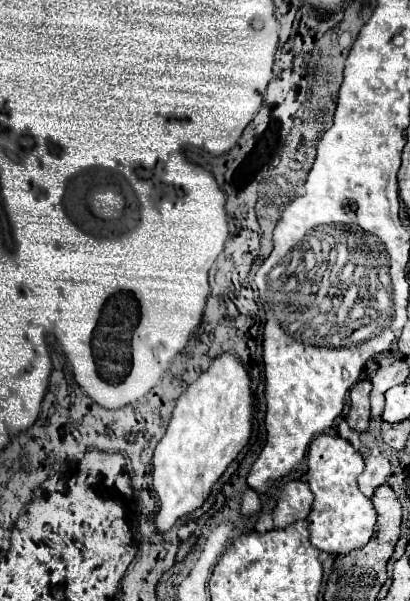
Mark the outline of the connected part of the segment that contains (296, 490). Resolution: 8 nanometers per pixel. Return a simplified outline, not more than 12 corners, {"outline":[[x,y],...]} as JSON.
{"outline":[[289,481],[273,509],[277,529],[311,511],[313,493],[303,481]]}

